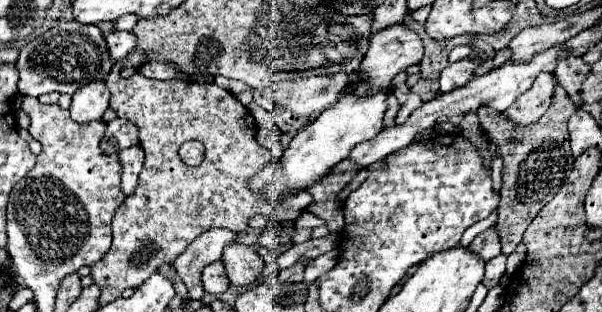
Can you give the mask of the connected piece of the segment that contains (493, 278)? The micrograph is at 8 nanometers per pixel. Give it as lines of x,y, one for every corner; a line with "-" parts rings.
499,254
495,256
495,260
489,260
487,262
487,268
485,268
485,276
483,276
483,284
487,288
493,288
495,284
499,284
501,276
505,274
505,254

